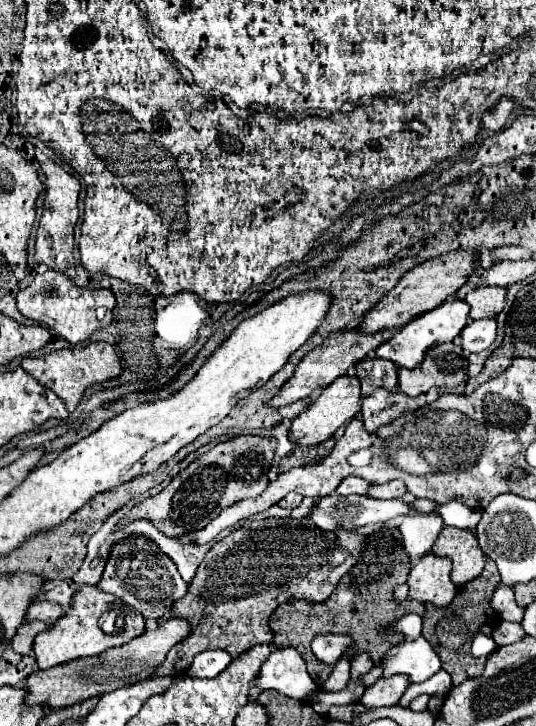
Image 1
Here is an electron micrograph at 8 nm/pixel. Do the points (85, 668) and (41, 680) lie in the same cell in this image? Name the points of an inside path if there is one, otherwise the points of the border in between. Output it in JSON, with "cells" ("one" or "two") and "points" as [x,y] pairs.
{"cells":"one","points":[[61,672]]}

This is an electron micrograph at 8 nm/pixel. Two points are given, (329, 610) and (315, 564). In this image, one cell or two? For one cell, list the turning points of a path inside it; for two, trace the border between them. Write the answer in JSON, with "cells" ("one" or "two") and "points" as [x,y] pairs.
{"cells":"two","points":[[297,599],[313,604],[327,601],[338,586],[340,579],[346,576],[347,573]]}

